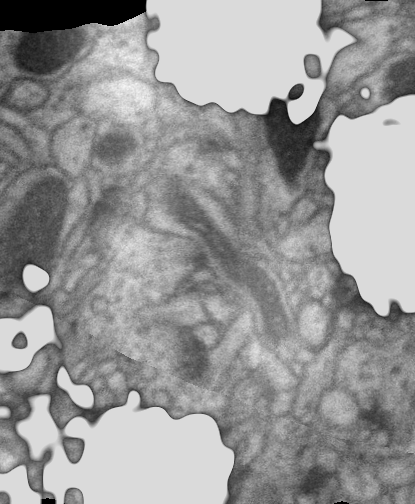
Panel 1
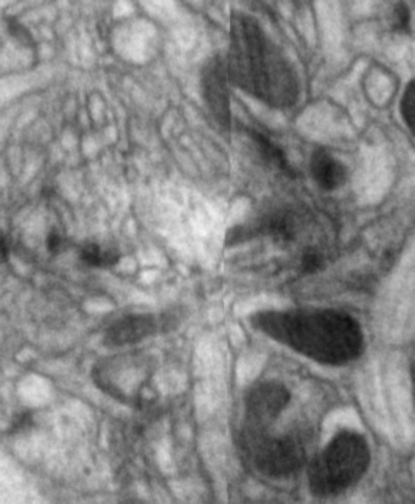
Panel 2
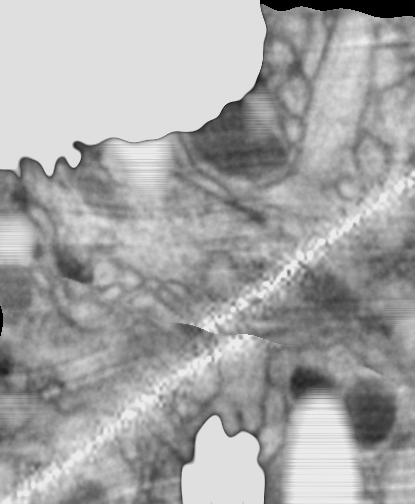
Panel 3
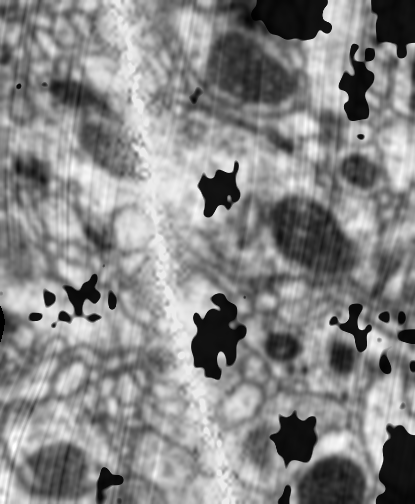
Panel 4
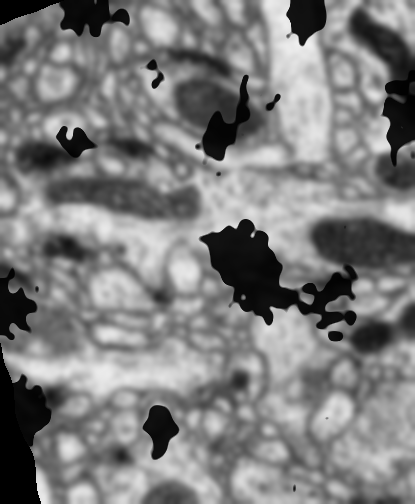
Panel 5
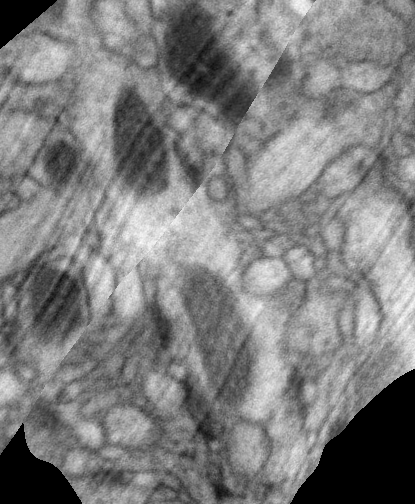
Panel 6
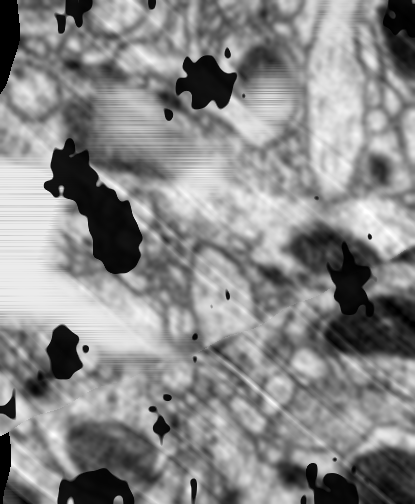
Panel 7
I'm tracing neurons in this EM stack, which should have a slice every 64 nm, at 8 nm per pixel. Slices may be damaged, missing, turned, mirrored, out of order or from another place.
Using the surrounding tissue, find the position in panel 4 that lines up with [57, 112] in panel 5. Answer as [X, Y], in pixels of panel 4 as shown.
[107, 58]

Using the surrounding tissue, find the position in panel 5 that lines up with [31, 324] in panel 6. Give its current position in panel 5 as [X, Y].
[212, 85]

